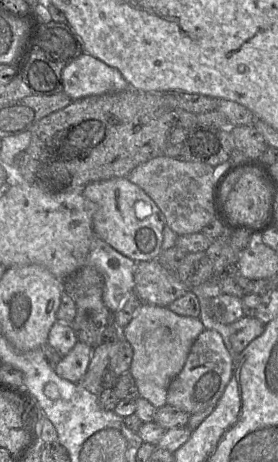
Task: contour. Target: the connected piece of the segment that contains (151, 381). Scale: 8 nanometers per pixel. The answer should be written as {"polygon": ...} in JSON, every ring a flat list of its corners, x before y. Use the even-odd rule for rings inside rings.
{"polygon":[[152,304,141,305,133,319,121,329,121,337,128,341,133,349,129,373,135,380,139,397,148,400,157,409,167,404,170,383,183,369,195,340,205,329,199,317,180,316,172,312,168,307]]}

